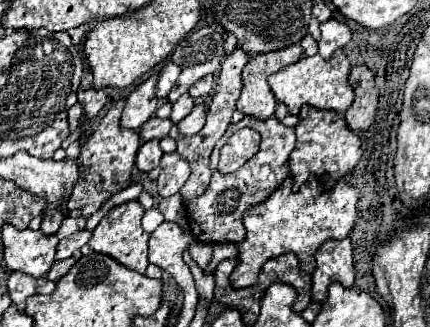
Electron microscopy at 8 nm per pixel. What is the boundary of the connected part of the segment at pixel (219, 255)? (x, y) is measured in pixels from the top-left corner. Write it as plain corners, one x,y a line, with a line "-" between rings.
214,243
214,245
212,245
212,249
214,249
214,255
212,255
212,259
210,259
208,267
204,269
204,273
214,273
216,265
218,265
220,261
238,257
238,247
236,247
234,243

